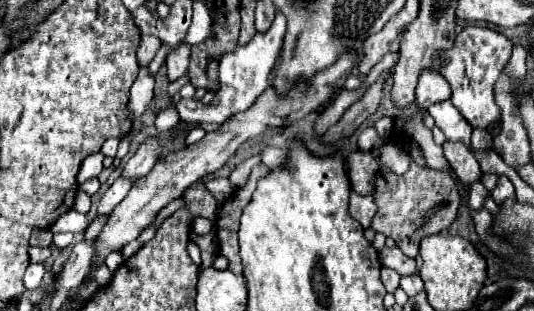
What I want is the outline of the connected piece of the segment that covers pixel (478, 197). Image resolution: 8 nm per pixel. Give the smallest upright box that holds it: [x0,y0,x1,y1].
[468,178,490,210]

